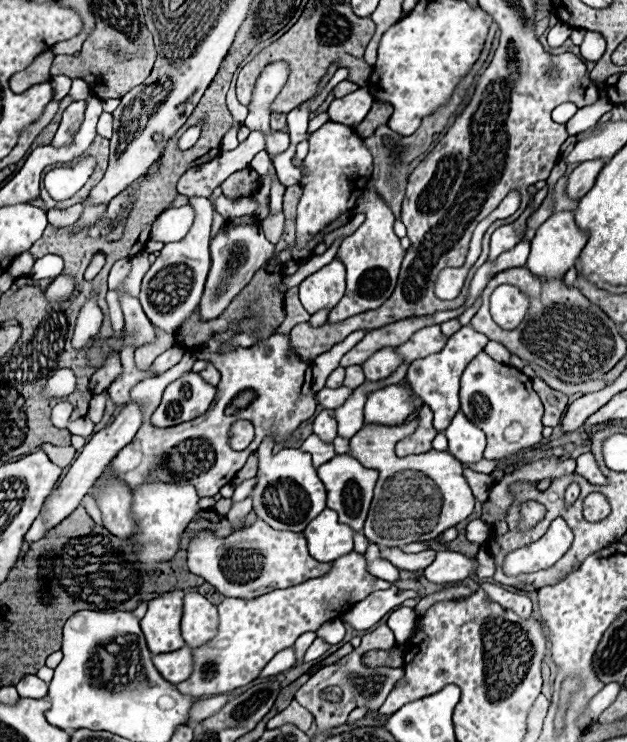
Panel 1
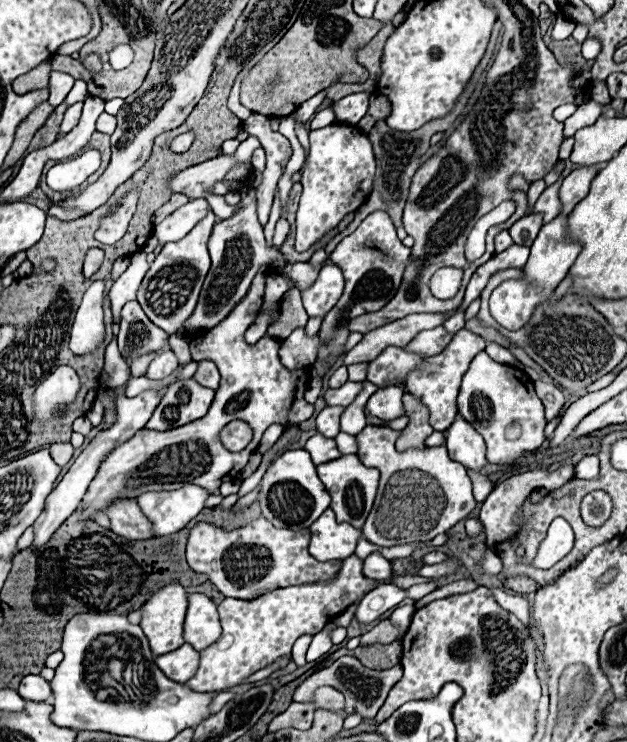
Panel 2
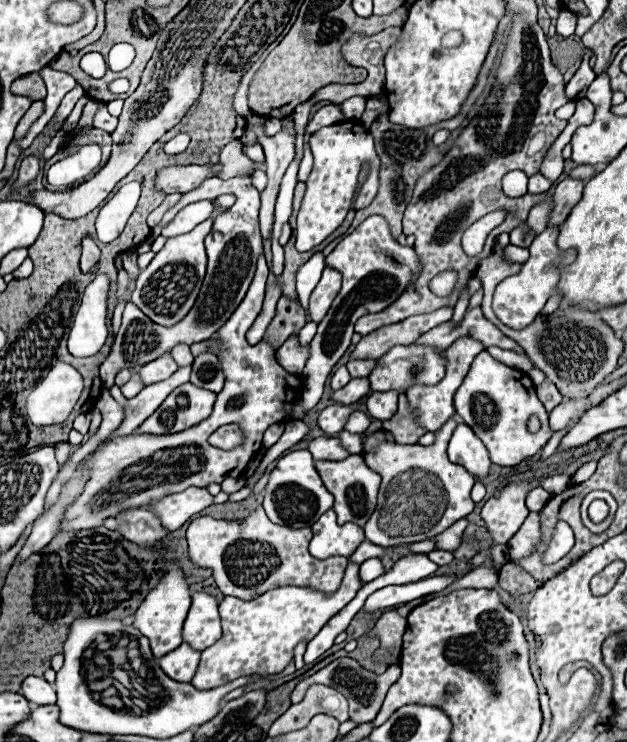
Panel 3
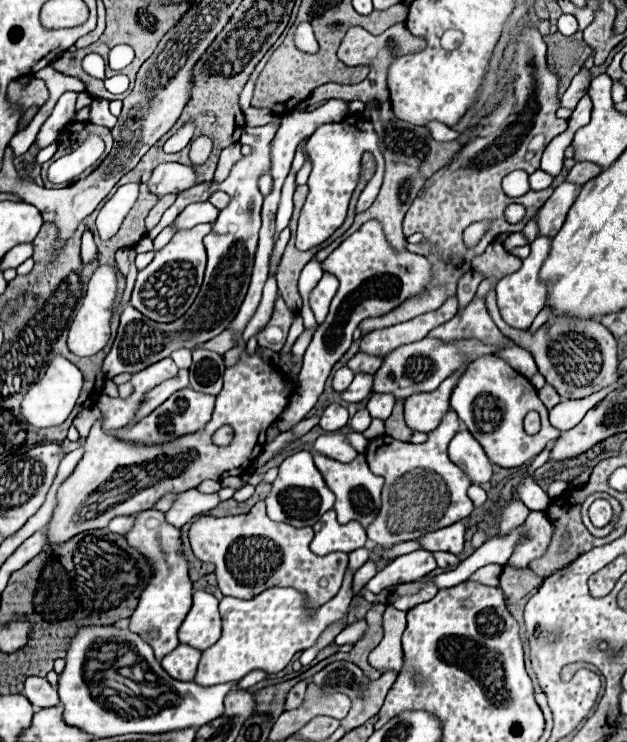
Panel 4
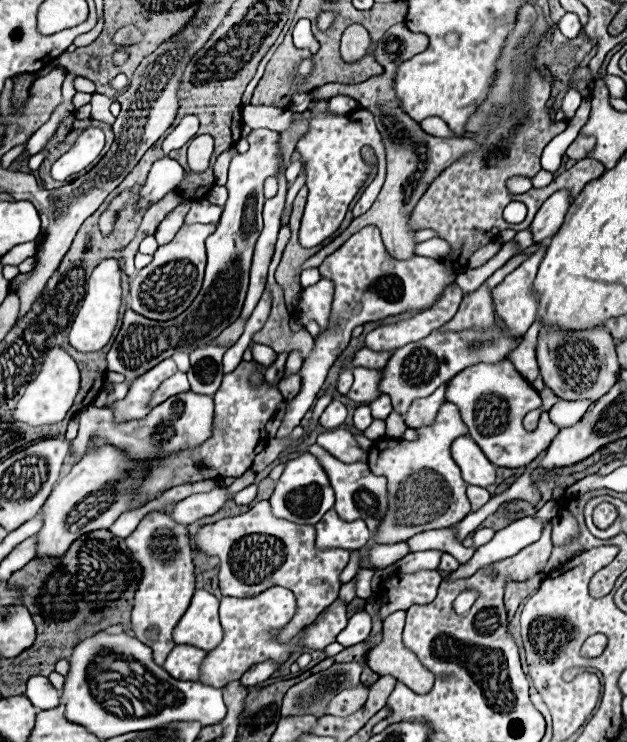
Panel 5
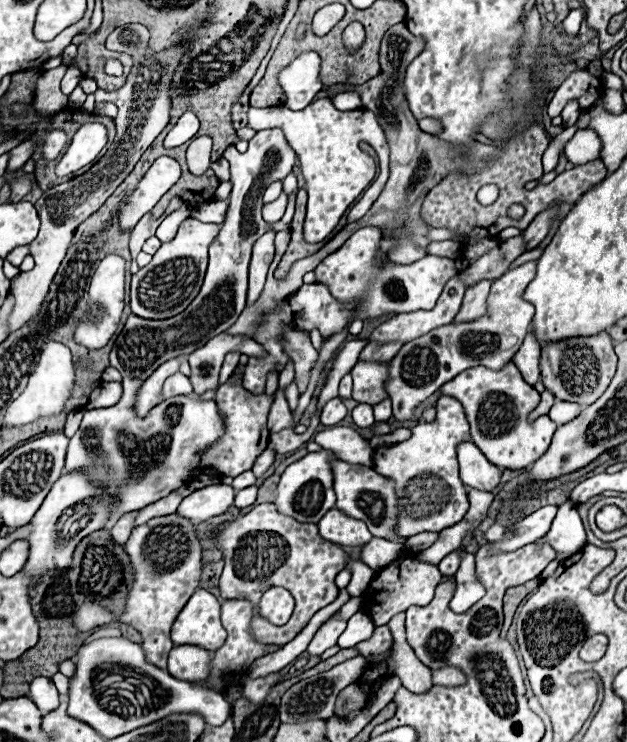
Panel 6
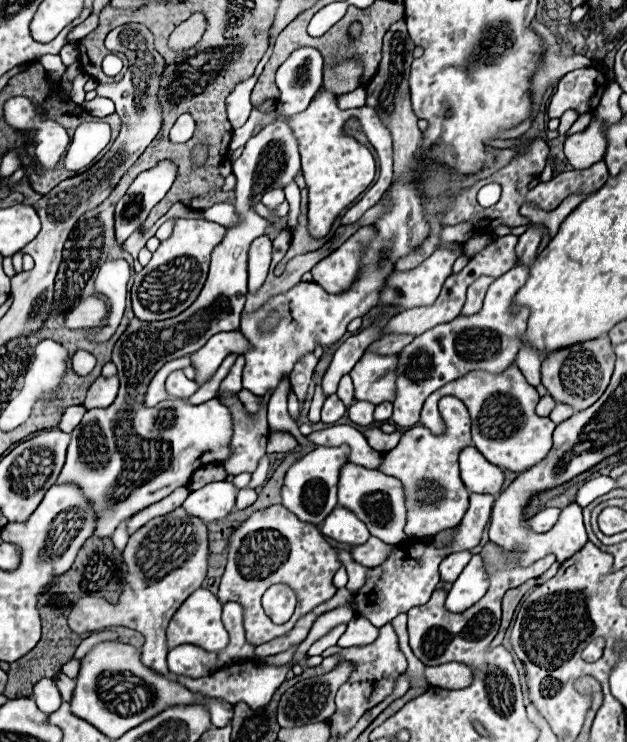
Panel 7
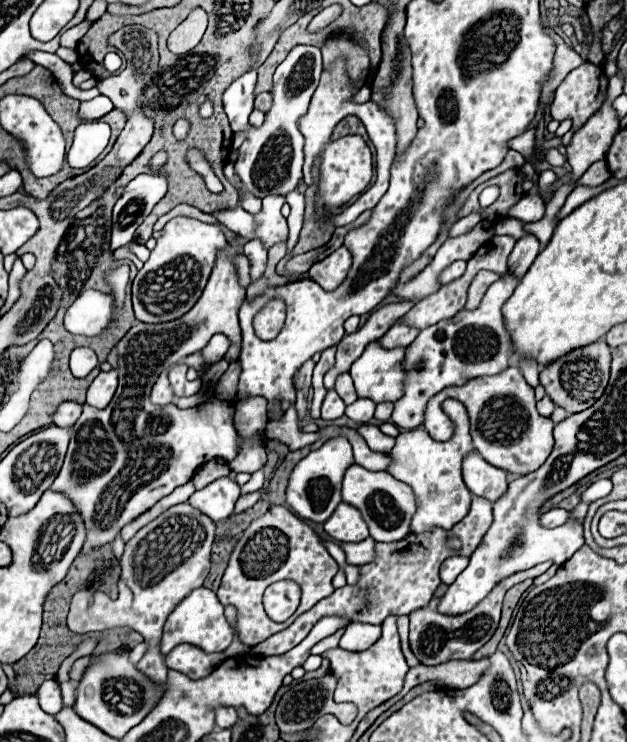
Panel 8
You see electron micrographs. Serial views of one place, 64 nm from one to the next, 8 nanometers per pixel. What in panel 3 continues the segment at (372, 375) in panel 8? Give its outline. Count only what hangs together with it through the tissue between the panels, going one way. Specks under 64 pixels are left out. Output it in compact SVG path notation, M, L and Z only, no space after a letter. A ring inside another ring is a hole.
M354 378L350 380L344 388L334 390L332 392L332 400L338 404L354 404L358 402L362 396L366 396L370 390L370 382L368 378Z

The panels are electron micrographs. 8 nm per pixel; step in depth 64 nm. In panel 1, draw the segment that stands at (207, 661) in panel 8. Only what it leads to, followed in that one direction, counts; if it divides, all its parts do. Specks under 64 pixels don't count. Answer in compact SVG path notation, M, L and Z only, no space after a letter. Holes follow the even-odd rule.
M184 646L174 652L154 654L152 664L164 676L164 680L178 684L180 680L186 680L192 674L192 650Z

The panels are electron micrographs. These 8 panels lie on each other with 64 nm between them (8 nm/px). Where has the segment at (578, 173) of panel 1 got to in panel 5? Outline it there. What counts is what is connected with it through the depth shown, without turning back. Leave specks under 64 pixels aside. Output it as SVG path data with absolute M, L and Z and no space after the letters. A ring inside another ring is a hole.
M568 190L554 192L542 204L542 208L534 216L534 222L530 224L534 242L540 242L540 240L544 240L548 236L554 236L558 232L560 224L564 222L564 216L568 212L568 206L570 206L570 192Z

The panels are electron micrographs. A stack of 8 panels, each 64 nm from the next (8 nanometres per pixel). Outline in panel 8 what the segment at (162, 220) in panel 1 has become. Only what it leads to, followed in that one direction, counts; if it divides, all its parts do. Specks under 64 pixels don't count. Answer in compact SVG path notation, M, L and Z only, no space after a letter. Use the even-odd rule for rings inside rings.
M270 194L262 198L262 212L260 214L248 214L240 206L216 210L212 216L222 222L226 228L230 228L236 234L248 236L250 240L260 238L264 244L274 246L288 238L288 226L286 218L280 214L280 202L286 202L284 196Z

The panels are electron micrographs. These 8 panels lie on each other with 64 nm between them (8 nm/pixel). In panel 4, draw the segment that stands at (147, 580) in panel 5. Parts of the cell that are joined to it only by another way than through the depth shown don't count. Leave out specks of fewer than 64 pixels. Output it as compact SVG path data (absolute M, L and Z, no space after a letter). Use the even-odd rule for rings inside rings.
M152 510L138 512L134 516L134 526L126 534L128 544L132 544L138 552L144 552L144 556L148 556L148 562L152 564L154 570L154 576L148 588L144 588L138 608L130 618L130 628L154 648L156 660L162 660L168 652L172 652L172 648L180 644L178 630L192 606L192 582L188 578L188 562L184 554L178 552L182 548L180 530L170 526L164 520L162 512L158 512L158 516L150 516L150 512Z

